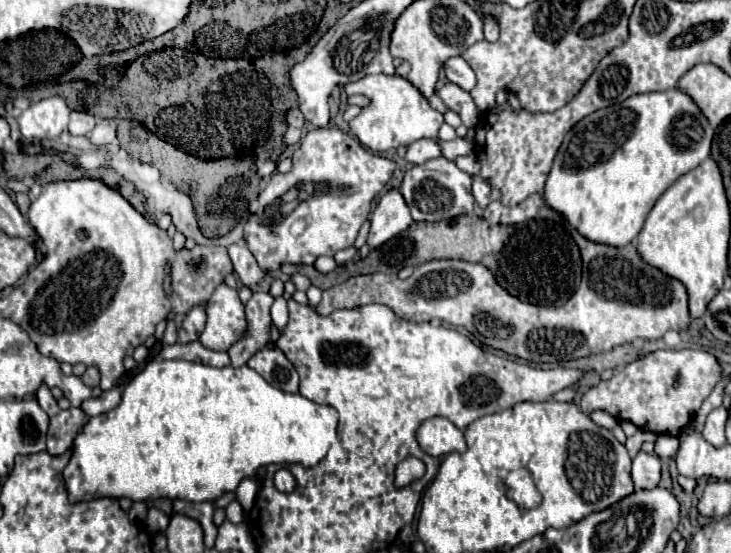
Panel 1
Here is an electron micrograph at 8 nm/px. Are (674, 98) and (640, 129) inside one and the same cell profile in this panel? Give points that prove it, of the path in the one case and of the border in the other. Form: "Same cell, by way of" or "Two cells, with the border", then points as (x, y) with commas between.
Same cell, by way of (672, 111), (645, 132)

